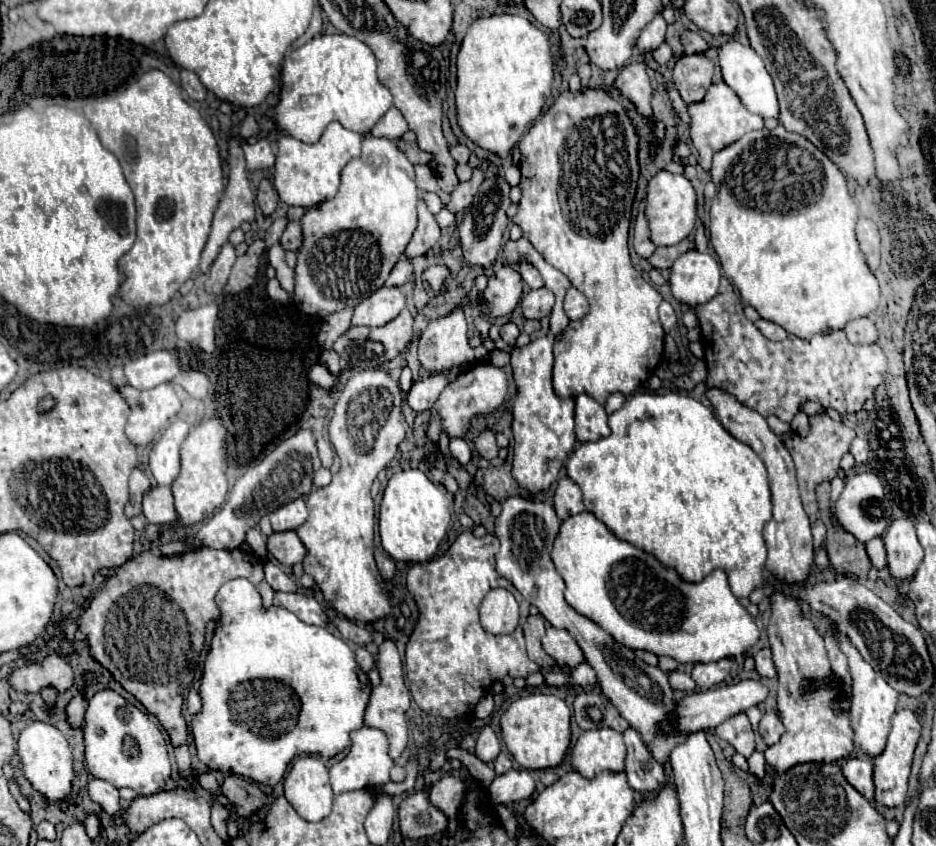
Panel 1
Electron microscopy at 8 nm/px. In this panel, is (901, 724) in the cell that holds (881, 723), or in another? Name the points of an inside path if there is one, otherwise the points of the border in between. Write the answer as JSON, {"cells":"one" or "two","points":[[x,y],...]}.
{"cells":"two","points":[[871,758],[877,757],[883,752],[891,731],[892,717],[898,712],[900,707]]}

